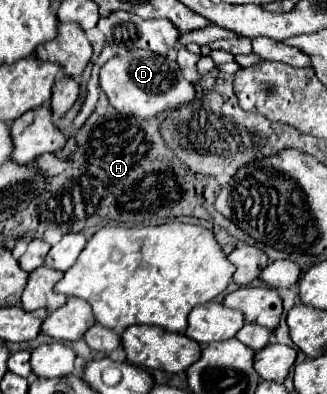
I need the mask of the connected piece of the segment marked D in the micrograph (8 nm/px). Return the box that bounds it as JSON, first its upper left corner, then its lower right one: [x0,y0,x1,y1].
[99,51,195,119]

